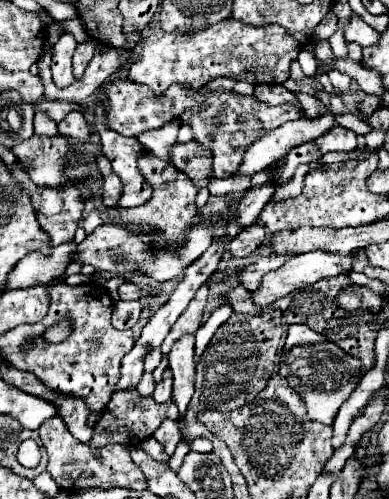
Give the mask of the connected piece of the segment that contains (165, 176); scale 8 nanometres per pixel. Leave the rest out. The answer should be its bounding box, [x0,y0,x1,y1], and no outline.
[106,154,198,248]

